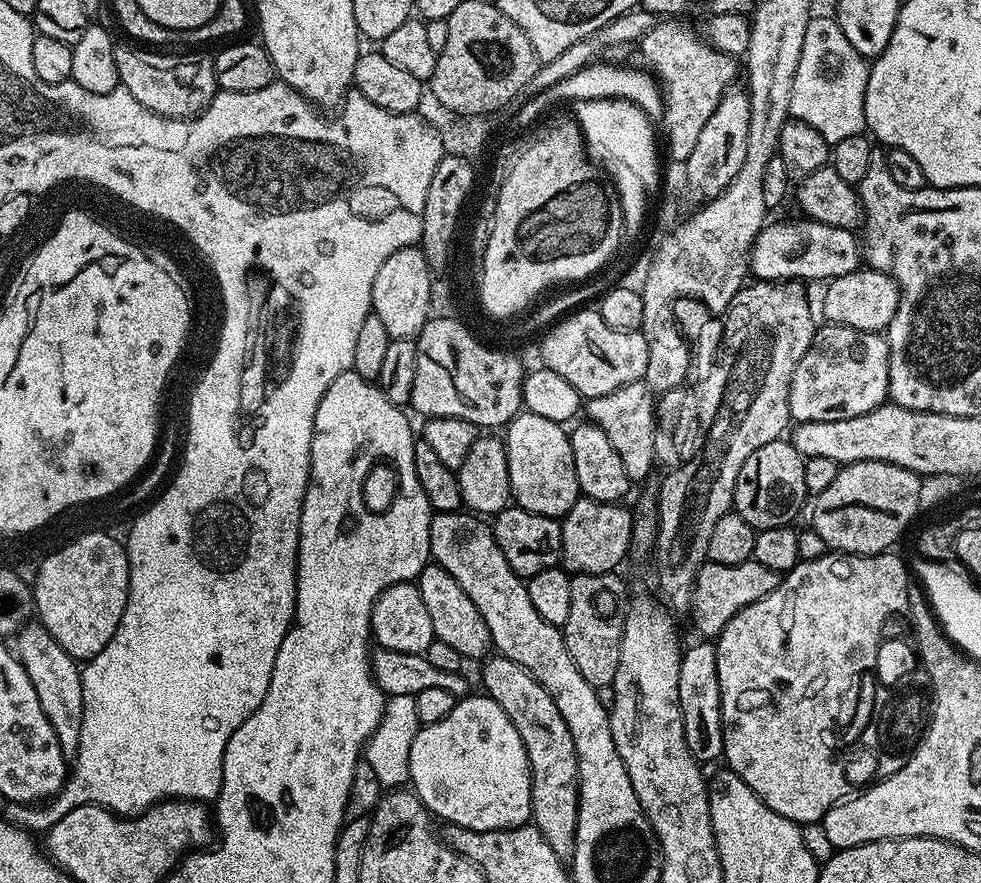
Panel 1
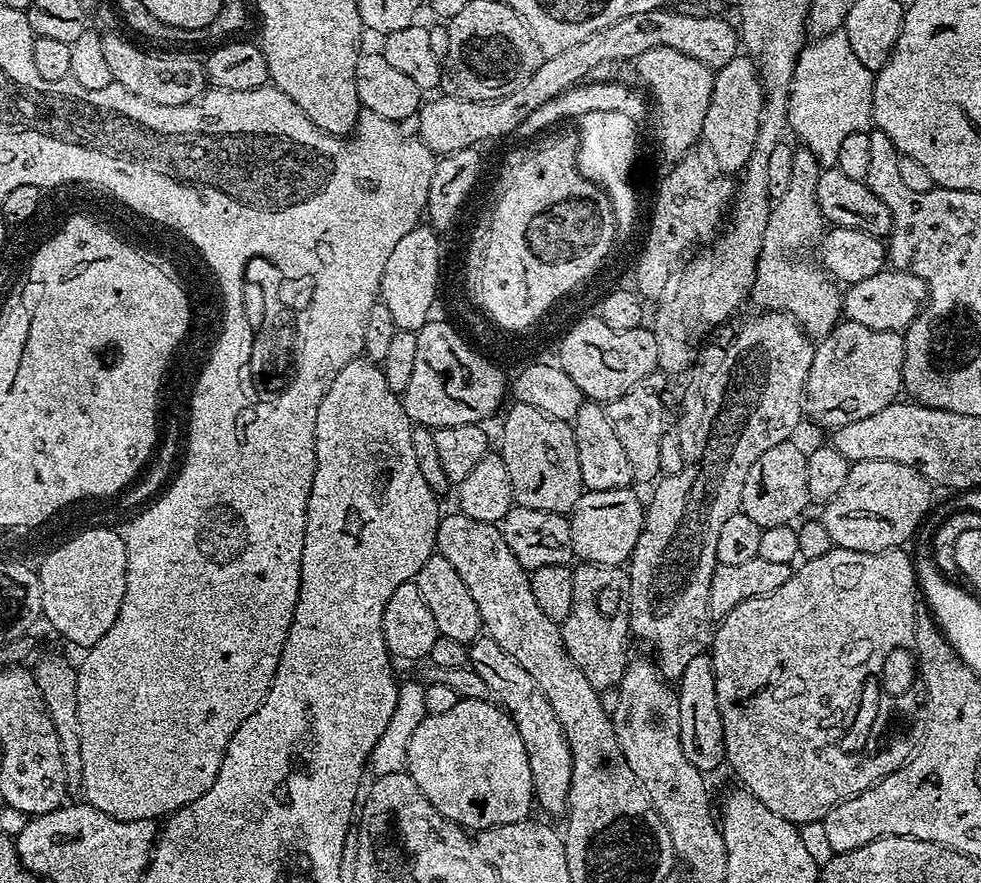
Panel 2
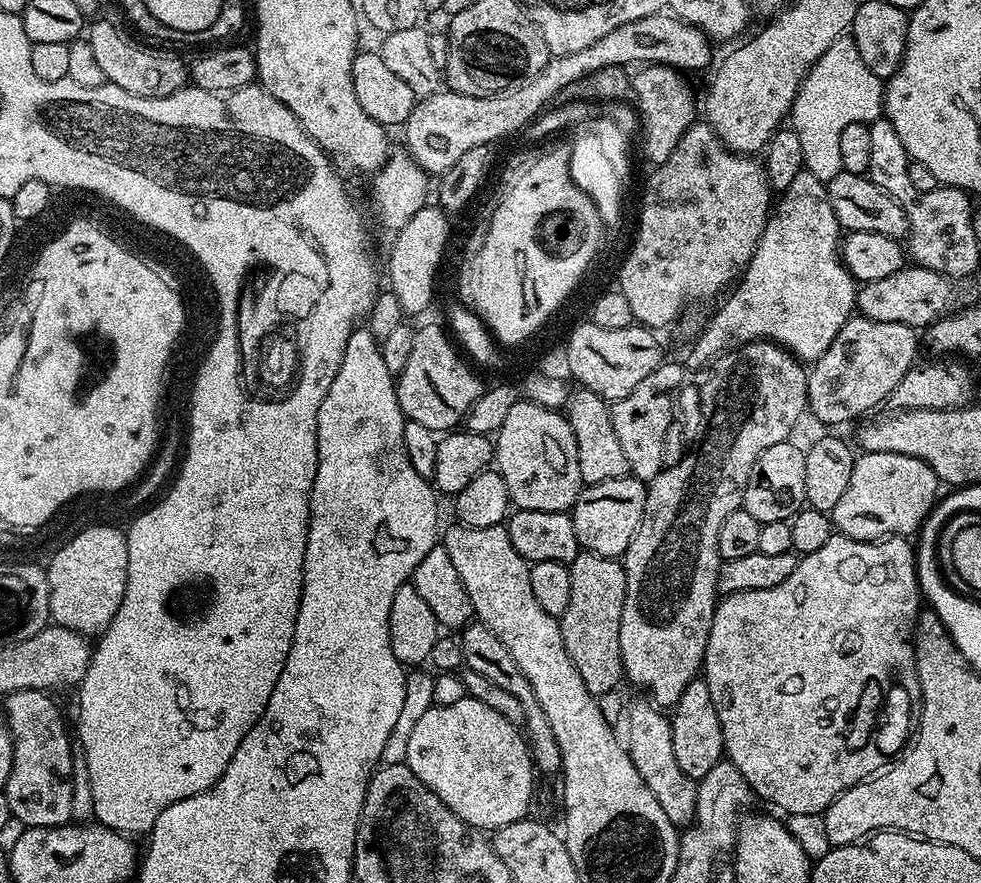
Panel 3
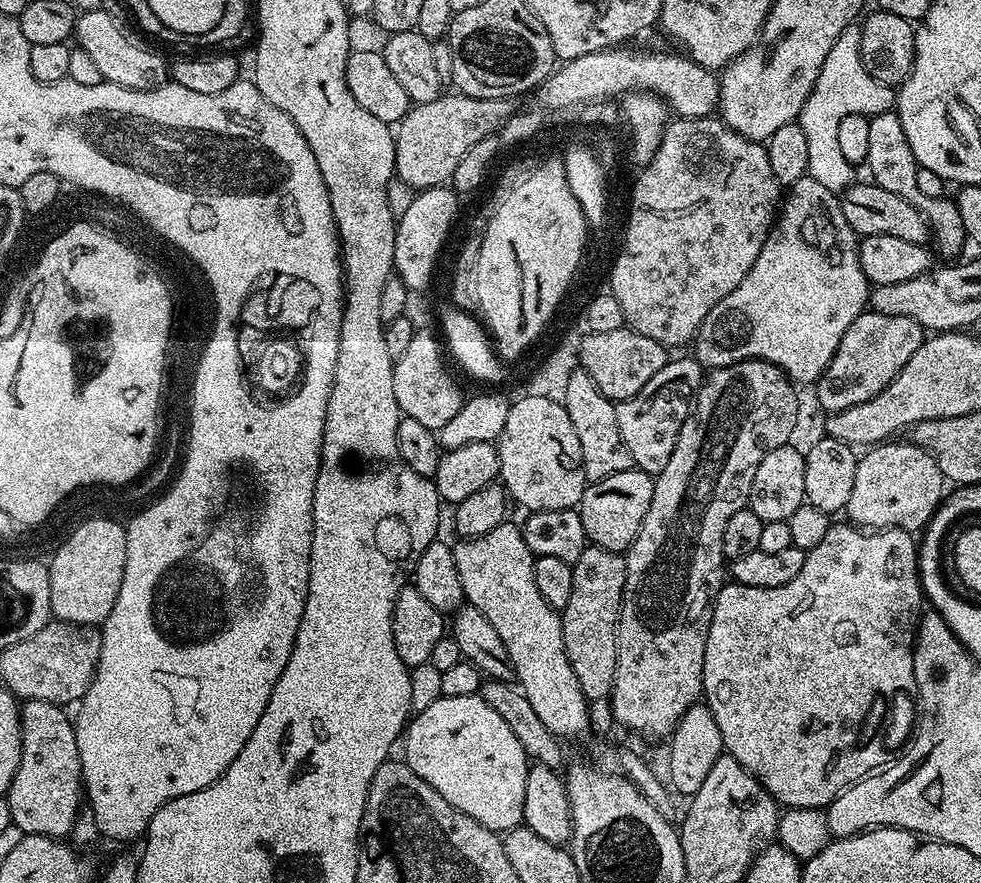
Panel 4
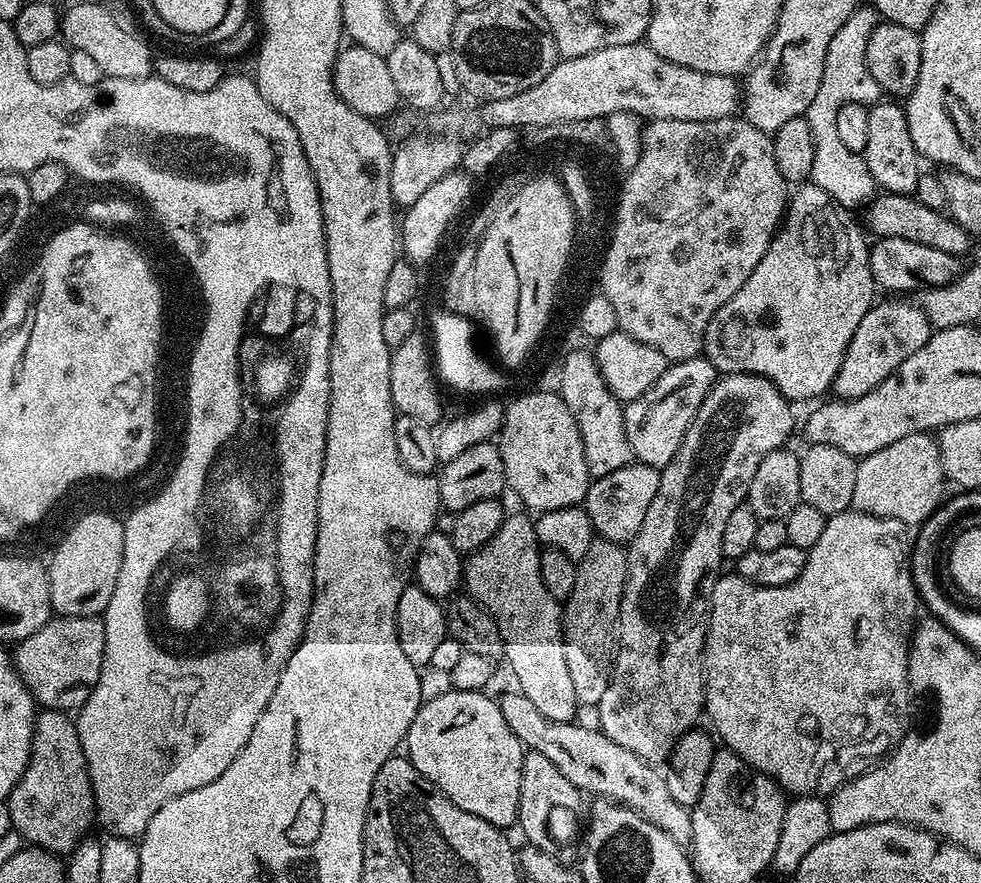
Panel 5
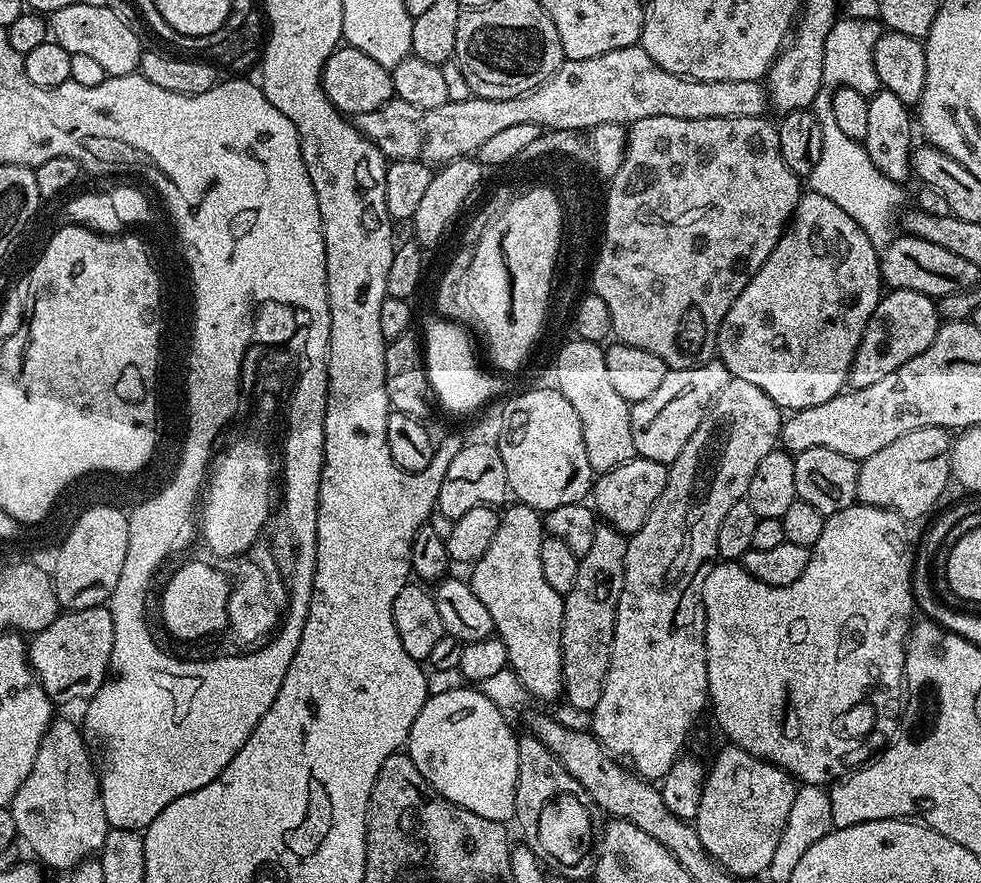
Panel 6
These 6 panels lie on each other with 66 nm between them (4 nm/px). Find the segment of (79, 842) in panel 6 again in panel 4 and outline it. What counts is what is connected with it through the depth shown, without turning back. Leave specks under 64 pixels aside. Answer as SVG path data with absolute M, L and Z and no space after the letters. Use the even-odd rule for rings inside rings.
M41 700L23 701L20 709L20 733L24 745L20 769L14 774L6 797L12 823L30 836L67 837L86 796L76 725L73 717L64 712L67 711L61 705Z

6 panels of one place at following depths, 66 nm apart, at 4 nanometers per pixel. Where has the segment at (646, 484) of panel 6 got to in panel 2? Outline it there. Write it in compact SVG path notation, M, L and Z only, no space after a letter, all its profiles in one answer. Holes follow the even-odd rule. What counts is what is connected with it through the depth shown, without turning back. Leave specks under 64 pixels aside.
M631 487L611 488L590 492L581 491L580 503L570 513L572 551L581 561L590 564L620 566L632 555L638 534L644 528L642 500L632 493Z

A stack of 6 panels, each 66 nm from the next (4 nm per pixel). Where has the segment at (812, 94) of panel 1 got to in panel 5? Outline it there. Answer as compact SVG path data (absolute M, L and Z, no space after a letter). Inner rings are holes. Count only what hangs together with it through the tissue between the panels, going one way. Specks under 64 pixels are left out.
M861 6L838 26L838 34L830 38L830 50L826 50L826 66L822 70L822 82L818 82L818 94L814 94L814 102L810 102L806 118L810 122L810 131L814 133L814 166L811 183L817 184L830 198L834 198L843 208L856 210L856 207L867 205L877 195L878 186L866 166L863 155L847 149L838 139L835 120L838 110L847 104L871 106L881 103L882 93L878 82L874 82L874 74L866 66L866 42L870 42L870 34L874 34L882 17L875 8Z

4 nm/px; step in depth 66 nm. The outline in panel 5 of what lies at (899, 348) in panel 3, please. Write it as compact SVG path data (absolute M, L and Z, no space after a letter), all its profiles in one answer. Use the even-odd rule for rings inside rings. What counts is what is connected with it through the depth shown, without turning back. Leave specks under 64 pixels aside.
M892 298L889 304L873 303L872 308L858 322L858 330L854 330L854 338L850 338L850 346L846 346L846 354L842 358L842 366L838 366L838 374L834 378L831 391L841 400L862 398L862 394L870 394L874 386L878 386L890 374L914 354L914 350L922 350L932 337L933 326L926 314L915 303L899 304L899 299Z

